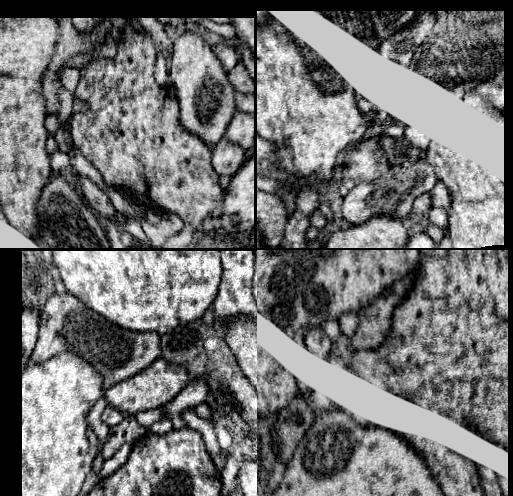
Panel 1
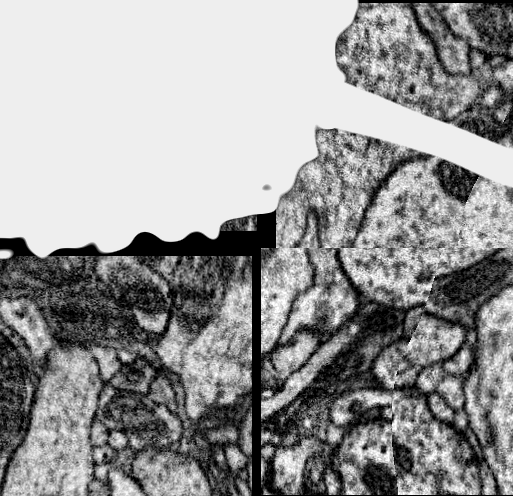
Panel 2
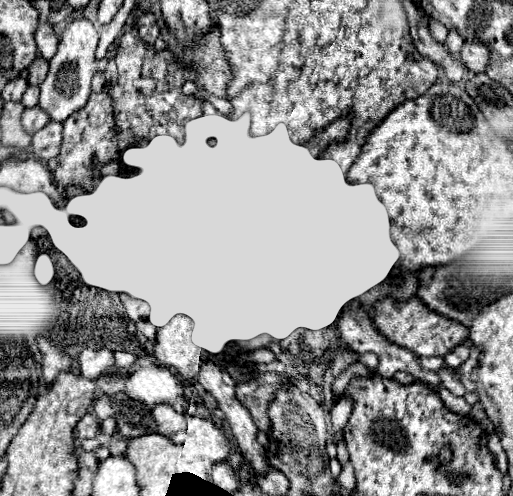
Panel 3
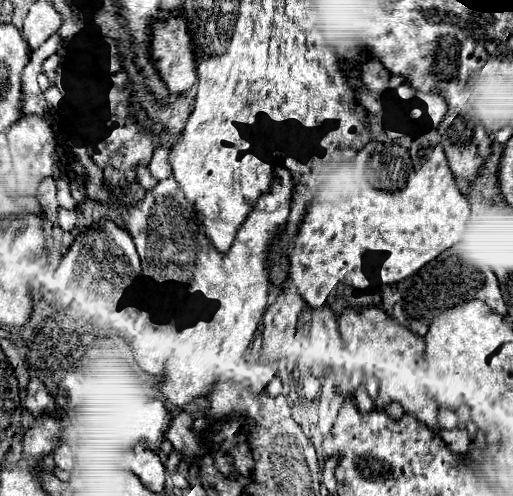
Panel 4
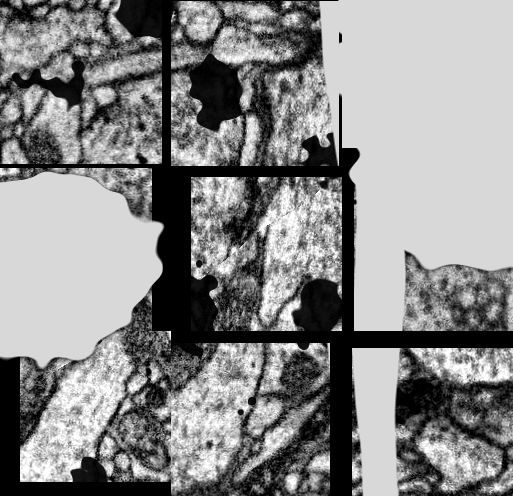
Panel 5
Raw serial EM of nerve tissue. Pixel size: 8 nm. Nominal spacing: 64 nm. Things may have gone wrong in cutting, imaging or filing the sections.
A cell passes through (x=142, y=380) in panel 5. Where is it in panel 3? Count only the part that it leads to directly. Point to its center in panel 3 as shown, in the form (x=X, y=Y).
(x=94, y=362)

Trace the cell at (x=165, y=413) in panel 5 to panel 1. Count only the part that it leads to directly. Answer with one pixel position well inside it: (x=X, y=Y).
(x=400, y=152)

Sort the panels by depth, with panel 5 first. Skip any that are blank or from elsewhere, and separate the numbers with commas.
5, 2, 1, 3, 4

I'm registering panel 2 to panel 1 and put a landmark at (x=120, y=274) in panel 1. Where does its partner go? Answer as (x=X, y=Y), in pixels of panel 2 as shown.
(x=466, y=231)

